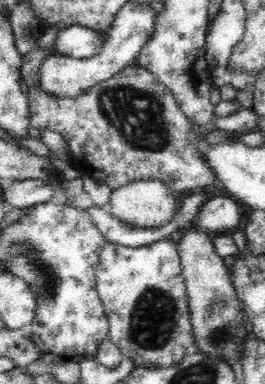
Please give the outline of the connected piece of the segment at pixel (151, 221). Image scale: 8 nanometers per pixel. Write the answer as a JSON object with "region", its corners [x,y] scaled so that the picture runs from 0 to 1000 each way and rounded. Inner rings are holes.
{"region":[[[521,464],[423,495],[408,544],[426,565],[502,591],[585,596],[623,583],[664,549],[675,523],[657,508],[619,471]]]}

